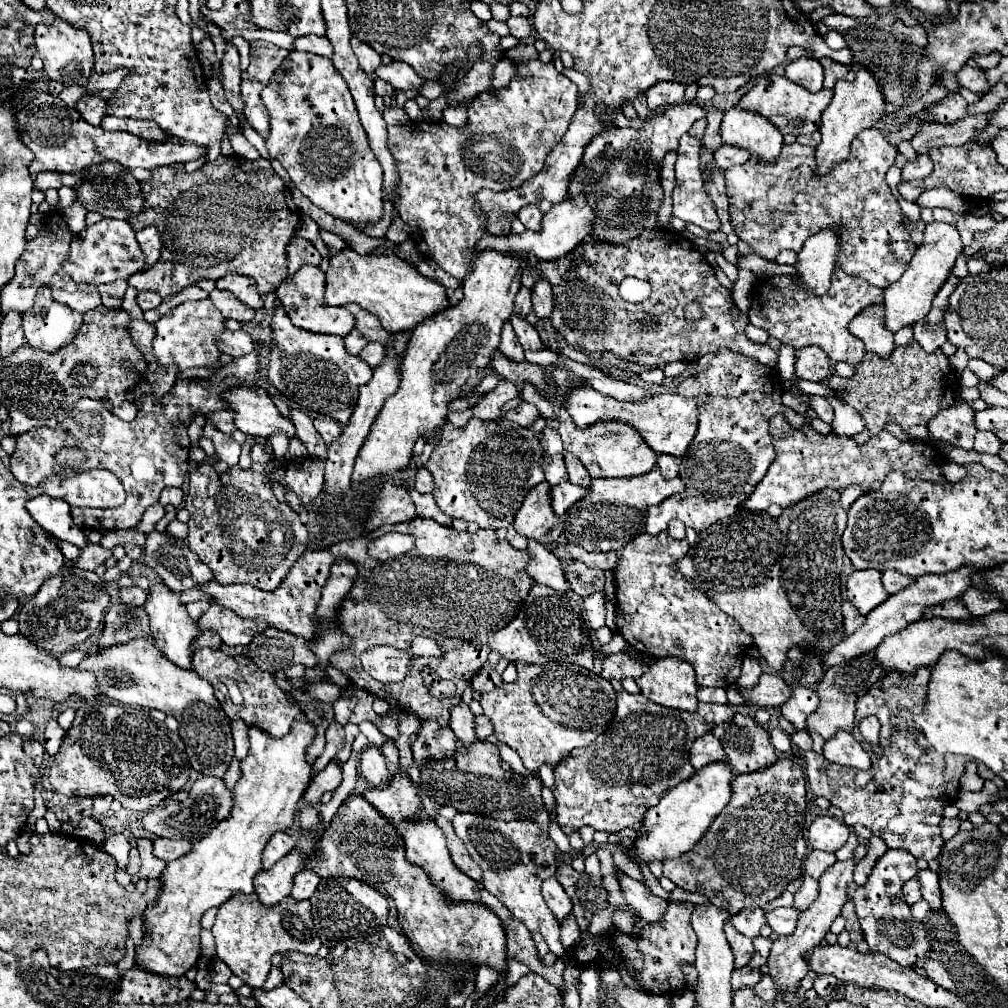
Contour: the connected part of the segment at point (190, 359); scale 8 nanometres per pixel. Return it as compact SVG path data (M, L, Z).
M211 300L197 302L183 302L171 310L171 314L161 316L155 322L157 336L153 340L153 352L161 366L177 364L179 370L189 370L195 366L209 368L215 360L219 360L221 352L217 350L217 334L225 330L223 314L213 306Z

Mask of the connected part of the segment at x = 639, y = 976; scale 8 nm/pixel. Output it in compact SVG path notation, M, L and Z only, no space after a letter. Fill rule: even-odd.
M671 902L669 910L667 910L667 914L665 914L665 918L663 918L663 922L655 924L655 926L653 926L653 924L647 924L647 922L643 922L643 920L639 920L639 928L641 928L643 932L641 932L641 936L635 936L635 942L637 942L639 950L643 952L645 968L643 968L641 972L635 972L635 970L631 968L631 972L633 972L635 980L641 984L641 988L643 988L645 992L649 992L649 994L663 994L663 992L665 992L665 994L677 994L677 992L685 986L685 982L683 982L683 970L681 970L679 964L683 964L683 962L693 964L695 946L697 946L697 938L695 938L695 934L693 934L693 928L689 926L689 904L691 904L691 902Z

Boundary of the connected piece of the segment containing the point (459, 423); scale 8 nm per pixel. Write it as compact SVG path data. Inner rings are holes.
M468 408L463 412L453 412L448 415L448 421L453 424L456 428L463 427L467 421L472 418L472 410Z

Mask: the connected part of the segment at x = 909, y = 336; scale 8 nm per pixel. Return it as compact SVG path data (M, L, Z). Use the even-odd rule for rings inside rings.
M905 326L895 334L895 346L911 346L911 342L915 342L911 326Z

